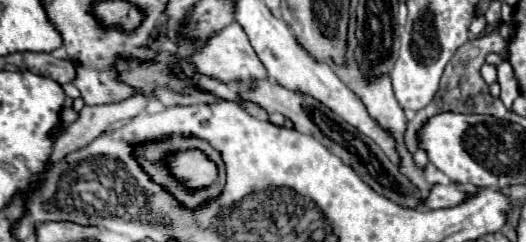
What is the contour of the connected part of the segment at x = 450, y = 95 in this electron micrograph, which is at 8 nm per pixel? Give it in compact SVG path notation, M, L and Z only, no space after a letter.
M494 31L492 35L488 37L480 37L480 39L474 39L474 41L468 41L464 43L456 53L454 57L450 59L444 75L442 75L442 83L440 83L440 89L436 93L436 97L432 99L432 103L426 107L426 109L420 109L418 113L410 113L406 111L406 117L408 117L408 129L406 129L406 145L408 149L414 153L418 149L418 131L422 129L422 125L432 117L432 115L438 115L438 113L446 113L446 111L452 111L452 113L488 113L488 115L494 115L494 117L504 117L506 115L506 107L502 105L500 99L494 99L488 91L488 85L484 83L484 79L480 77L480 67L484 65L484 59L488 53L498 53L498 51L504 51L506 47L506 41L500 37L498 31Z

